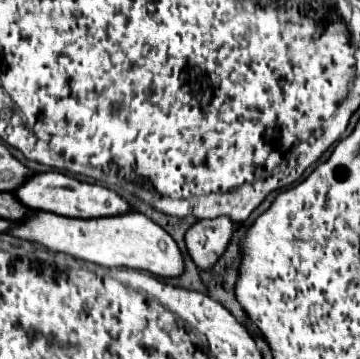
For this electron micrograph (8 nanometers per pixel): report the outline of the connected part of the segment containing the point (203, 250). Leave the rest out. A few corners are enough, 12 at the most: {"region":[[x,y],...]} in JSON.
{"region":[[233,221],[195,223],[187,235],[193,261],[211,271],[233,237]]}

